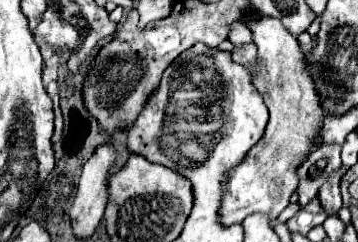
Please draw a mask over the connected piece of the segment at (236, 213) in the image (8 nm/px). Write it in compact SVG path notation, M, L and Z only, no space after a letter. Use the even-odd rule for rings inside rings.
M256 16L248 28L254 32L254 44L258 46L258 58L266 62L266 72L254 70L254 84L264 96L264 102L270 110L270 122L262 142L244 158L244 164L230 172L226 182L226 194L222 202L222 220L224 224L242 222L250 214L270 214L274 220L290 204L290 194L298 186L296 168L312 152L314 136L318 134L324 114L318 102L316 86L304 70L304 54L296 36L292 36L282 22Z

